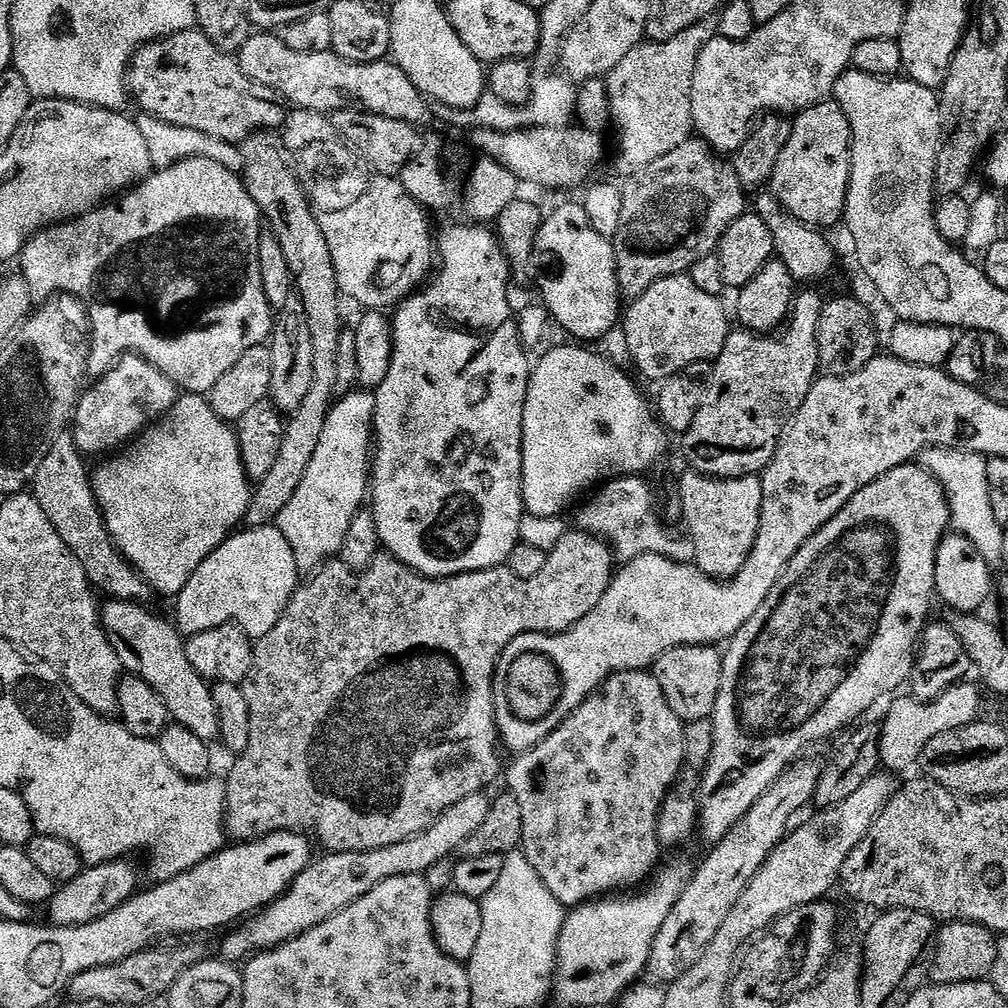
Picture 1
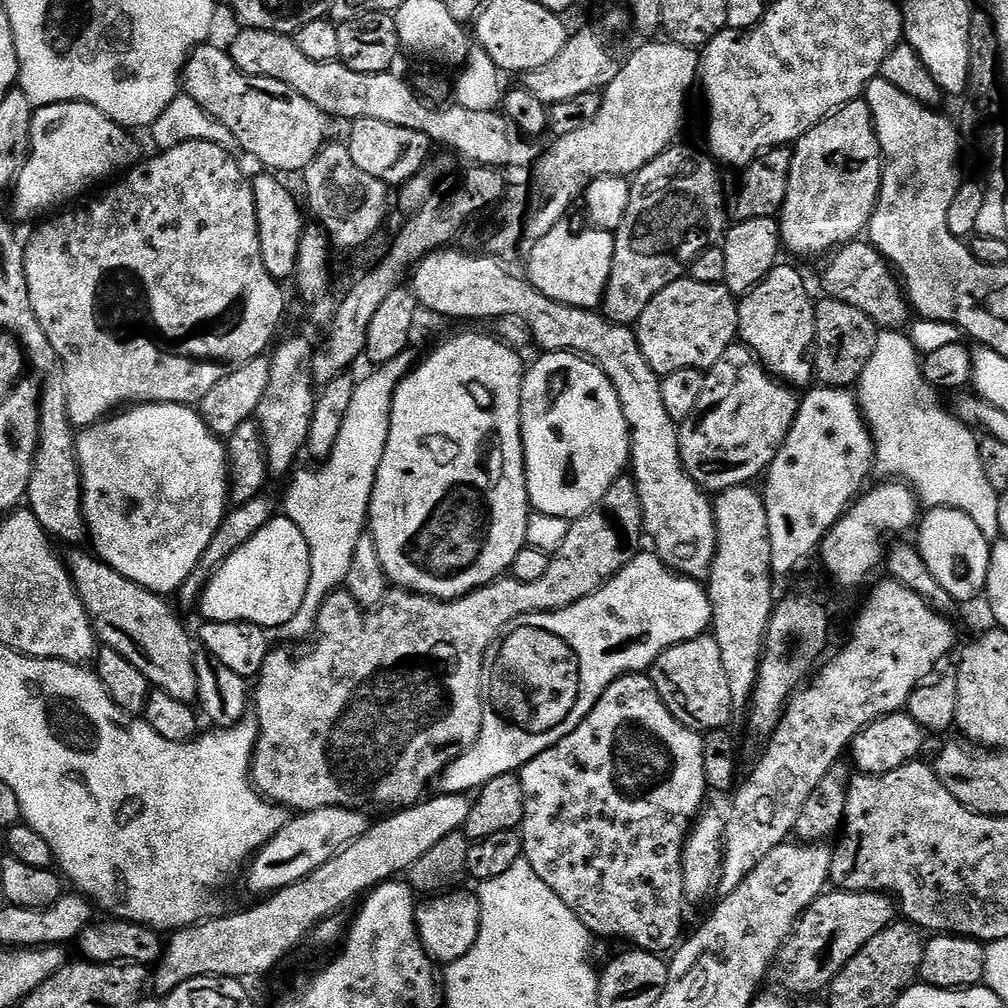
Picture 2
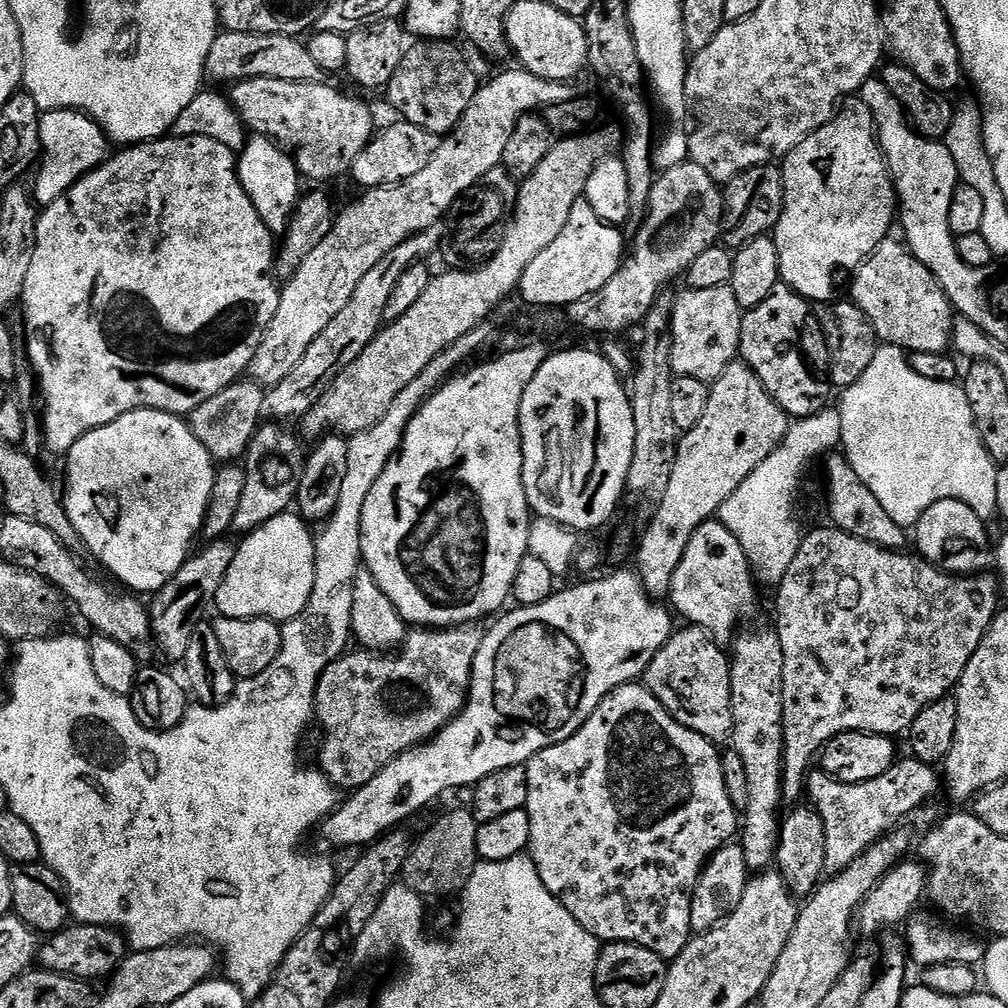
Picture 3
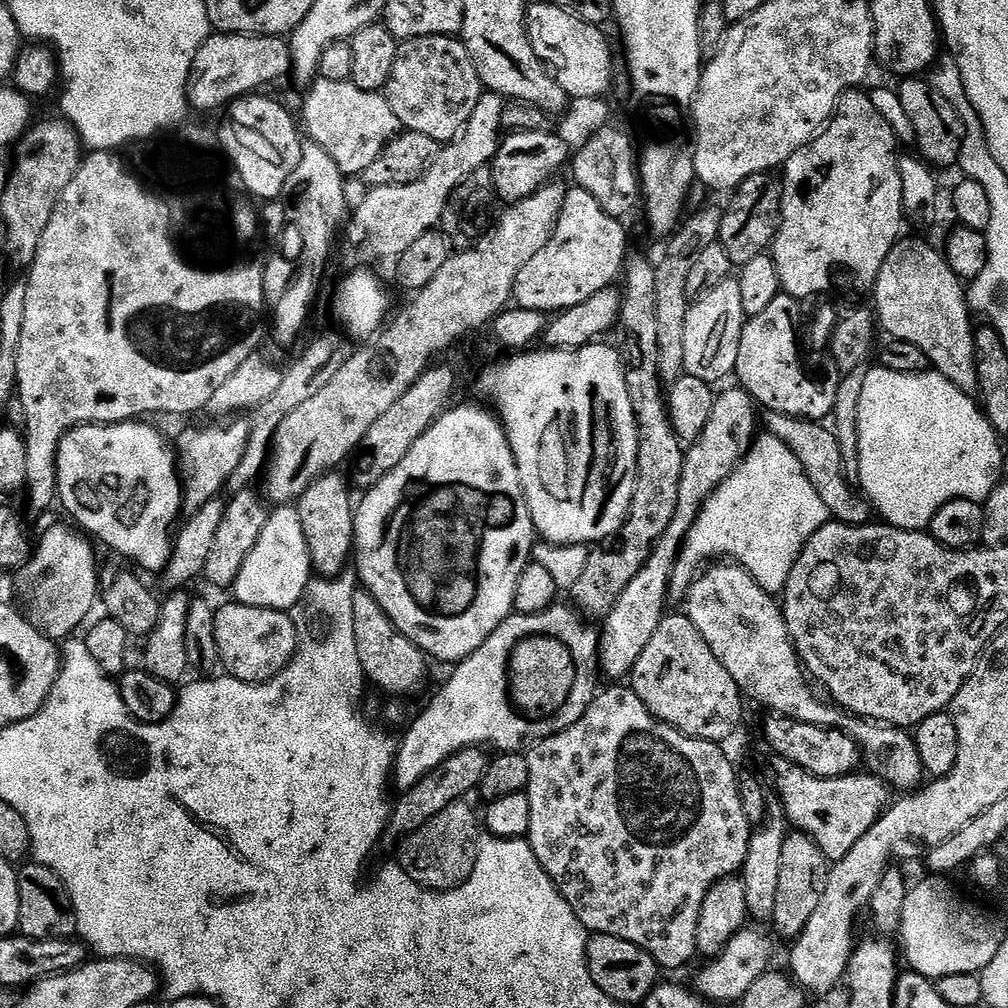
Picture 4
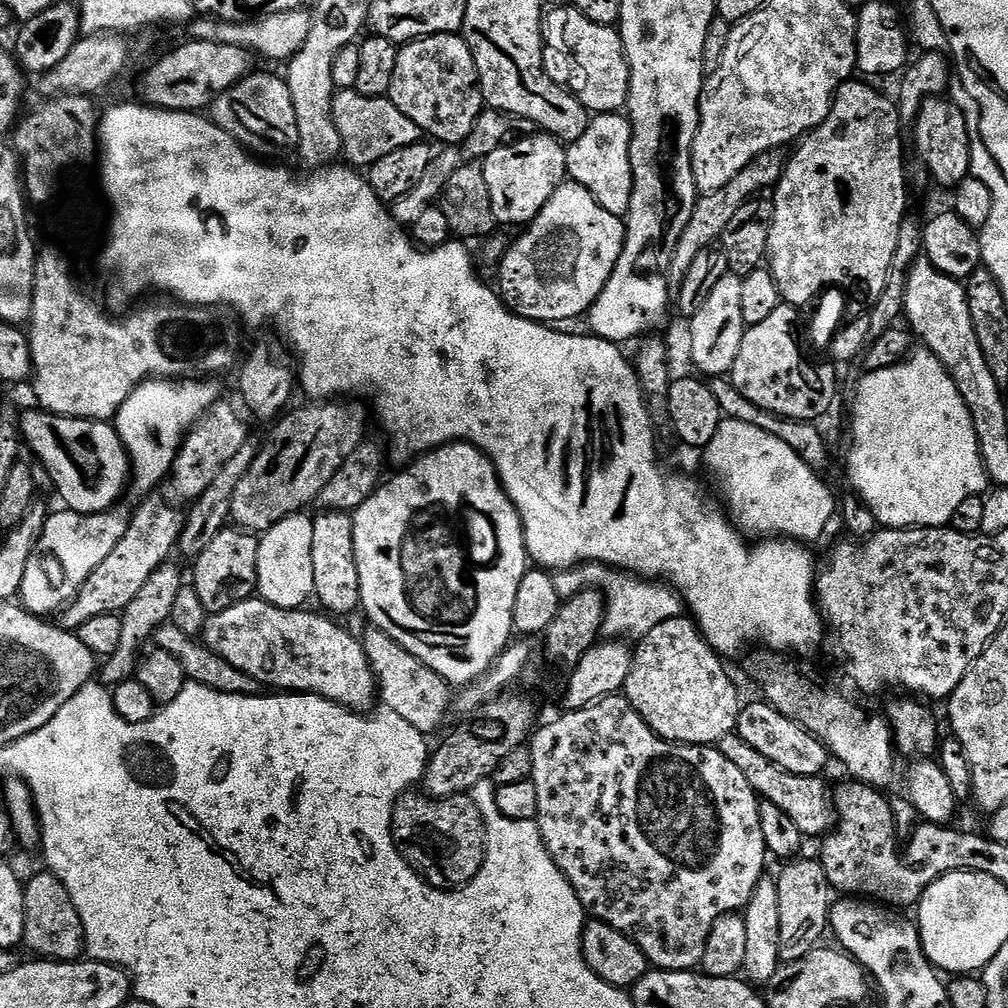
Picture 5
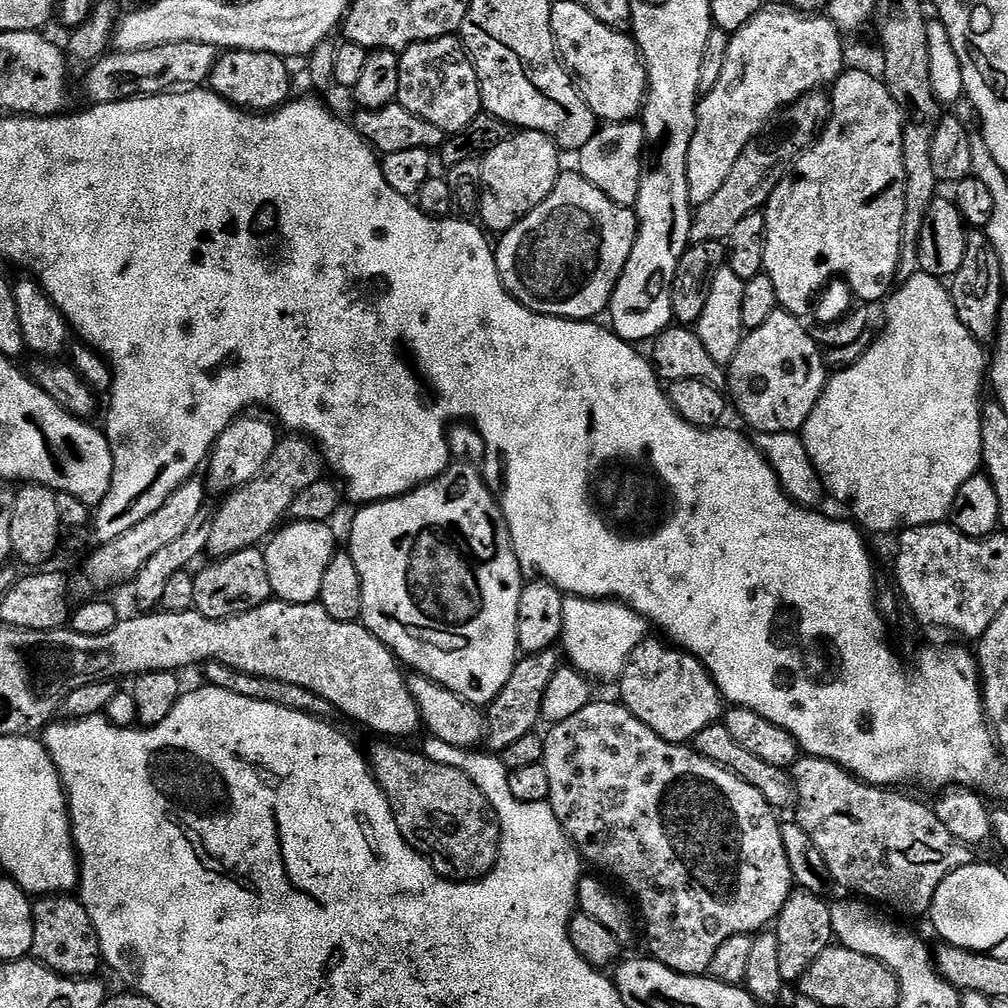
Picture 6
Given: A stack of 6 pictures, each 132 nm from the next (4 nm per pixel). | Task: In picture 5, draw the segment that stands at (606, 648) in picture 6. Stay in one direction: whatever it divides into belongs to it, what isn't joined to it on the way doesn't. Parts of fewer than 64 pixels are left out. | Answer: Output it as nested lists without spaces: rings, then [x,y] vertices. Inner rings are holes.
[[[585,562],[575,568],[559,569],[554,575],[554,586],[558,589],[561,601],[568,600],[585,588],[595,588],[604,593],[603,635],[608,638],[642,638],[654,626],[664,620],[681,615],[682,601],[680,593],[664,582],[653,582],[648,578],[637,578],[623,570],[617,570],[607,564]]]

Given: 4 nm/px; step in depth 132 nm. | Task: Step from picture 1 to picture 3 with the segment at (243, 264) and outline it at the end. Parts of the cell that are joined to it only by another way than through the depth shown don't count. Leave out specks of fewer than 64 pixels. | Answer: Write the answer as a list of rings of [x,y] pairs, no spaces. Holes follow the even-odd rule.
[[[169,134],[161,136],[158,140],[145,140],[143,144],[121,147],[119,151],[120,153],[117,156],[116,153],[109,155],[103,164],[97,166],[92,172],[87,172],[78,182],[74,182],[74,186],[70,186],[70,190],[66,190],[66,194],[59,196],[53,204],[47,205],[39,213],[36,221],[34,262],[30,262],[30,271],[26,274],[26,286],[22,297],[22,305],[24,304],[24,336],[28,339],[28,357],[26,357],[26,360],[32,371],[36,373],[39,395],[41,397],[44,395],[44,412],[42,411],[44,448],[60,457],[67,454],[74,446],[74,442],[78,442],[78,438],[82,438],[90,430],[106,426],[110,422],[122,418],[122,414],[130,414],[136,408],[173,412],[174,415],[183,417],[185,414],[192,413],[198,406],[202,406],[202,402],[206,402],[206,398],[214,398],[214,394],[226,390],[226,386],[235,384],[247,373],[250,362],[254,358],[254,350],[258,350],[258,342],[262,342],[262,334],[266,334],[266,326],[270,326],[270,318],[274,318],[274,310],[278,310],[278,302],[280,301],[280,288],[278,283],[276,284],[277,277],[274,275],[274,265],[278,259],[278,248],[272,245],[274,233],[266,226],[266,222],[262,222],[262,218],[258,218],[258,210],[254,210],[254,202],[250,202],[246,190],[242,190],[242,182],[236,172],[238,156],[237,153],[230,150],[230,146],[222,146],[222,142],[214,142],[214,138]]]

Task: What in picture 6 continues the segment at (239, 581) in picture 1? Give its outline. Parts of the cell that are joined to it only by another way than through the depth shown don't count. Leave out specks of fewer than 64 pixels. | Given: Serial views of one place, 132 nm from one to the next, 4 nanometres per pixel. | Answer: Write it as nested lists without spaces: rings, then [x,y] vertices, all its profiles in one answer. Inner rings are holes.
[[[292,522],[289,525],[289,528],[281,527],[263,549],[272,595],[288,604],[315,604],[320,598],[326,566],[330,566],[338,551],[336,536],[327,523]]]

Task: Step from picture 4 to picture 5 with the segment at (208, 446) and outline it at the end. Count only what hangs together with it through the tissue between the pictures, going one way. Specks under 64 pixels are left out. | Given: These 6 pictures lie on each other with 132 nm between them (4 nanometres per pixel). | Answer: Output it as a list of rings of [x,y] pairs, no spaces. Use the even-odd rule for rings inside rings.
[[[153,494],[139,501],[140,509],[131,513],[126,534],[114,546],[114,550],[103,562],[98,562],[98,570],[86,578],[76,597],[68,601],[59,613],[58,623],[66,632],[75,632],[82,622],[98,618],[98,614],[120,614],[142,591],[142,586],[150,579],[150,574],[163,564],[169,563],[171,552],[177,551],[180,535],[186,519],[172,504],[167,504],[160,494]]]

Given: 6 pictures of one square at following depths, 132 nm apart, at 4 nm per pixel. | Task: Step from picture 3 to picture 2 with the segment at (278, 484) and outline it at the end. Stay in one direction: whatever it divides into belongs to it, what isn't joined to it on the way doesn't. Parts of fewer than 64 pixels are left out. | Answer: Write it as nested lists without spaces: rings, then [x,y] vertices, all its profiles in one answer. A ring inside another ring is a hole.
[[[288,336],[282,340],[275,345],[276,353],[275,348],[271,353],[270,382],[266,386],[266,394],[262,394],[262,402],[258,402],[254,417],[264,436],[268,475],[272,478],[287,477],[297,467],[295,464],[300,452],[302,456],[307,449],[310,418],[314,414],[314,402],[318,395],[311,369],[314,344],[304,336]]]

